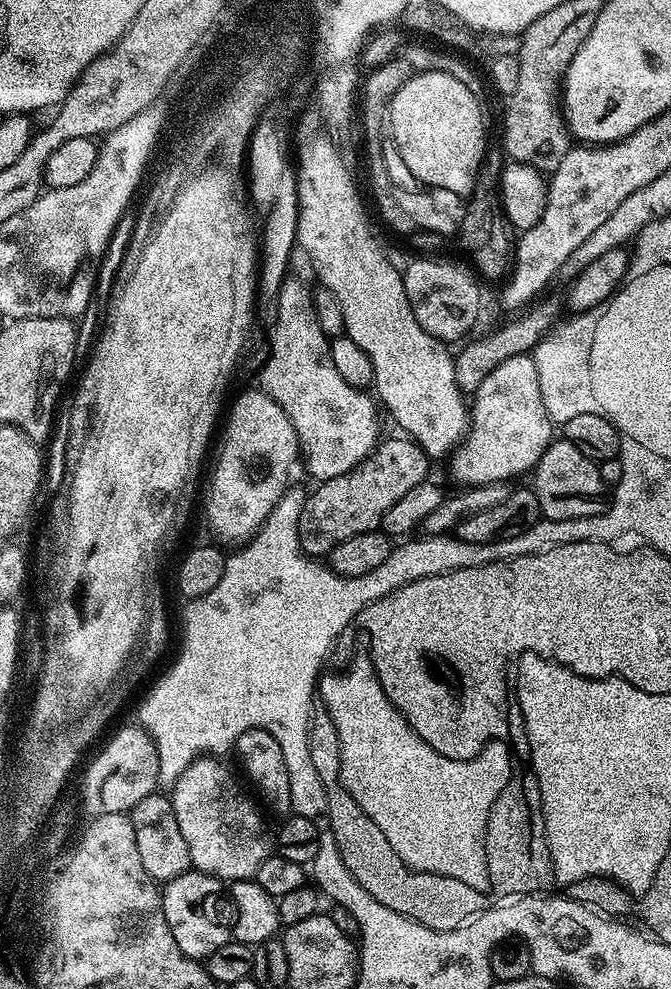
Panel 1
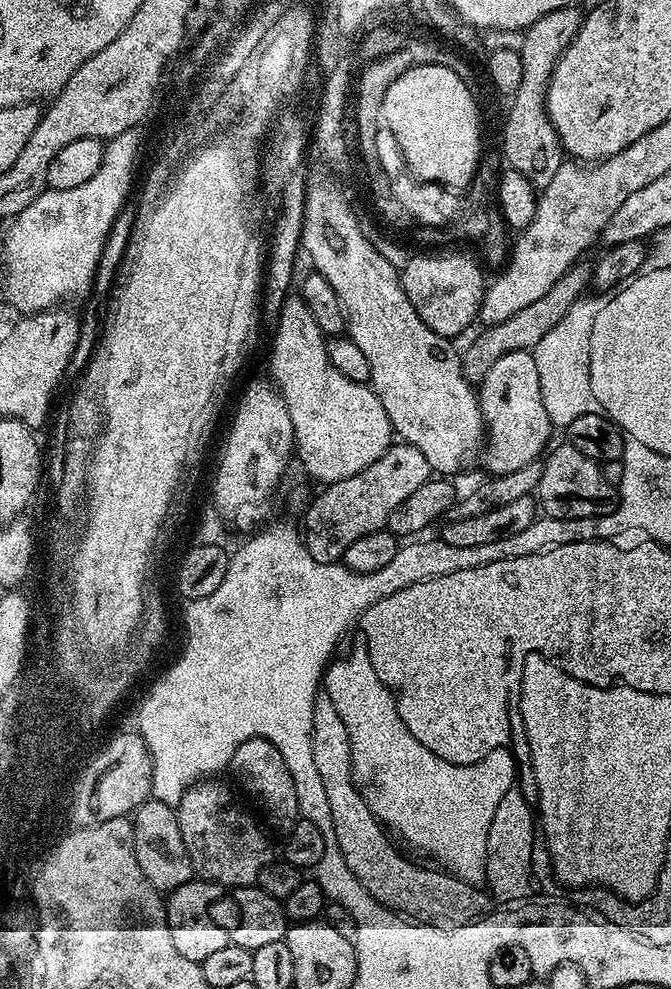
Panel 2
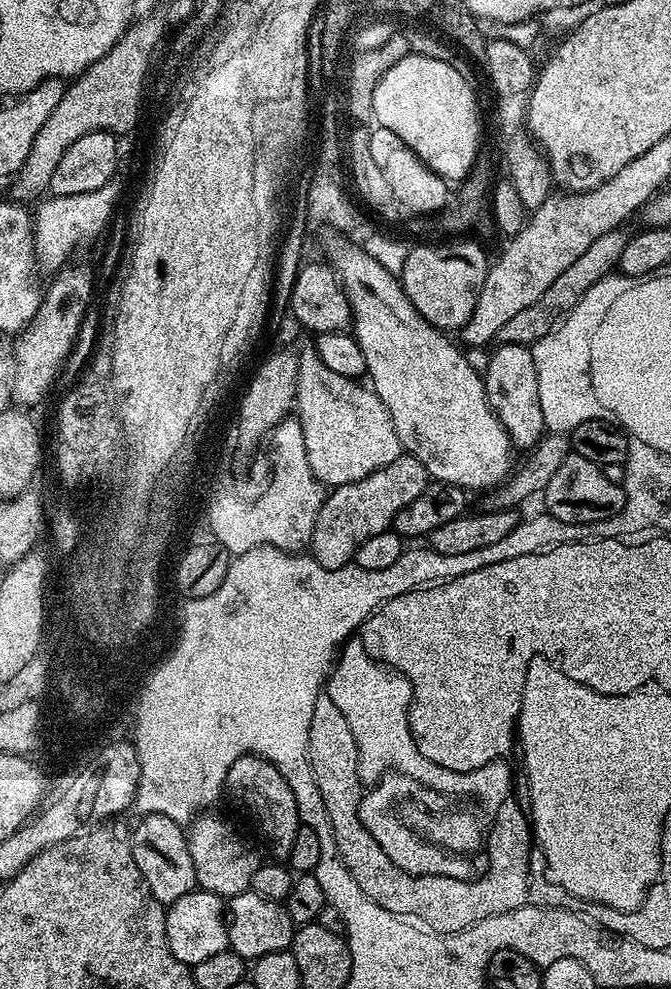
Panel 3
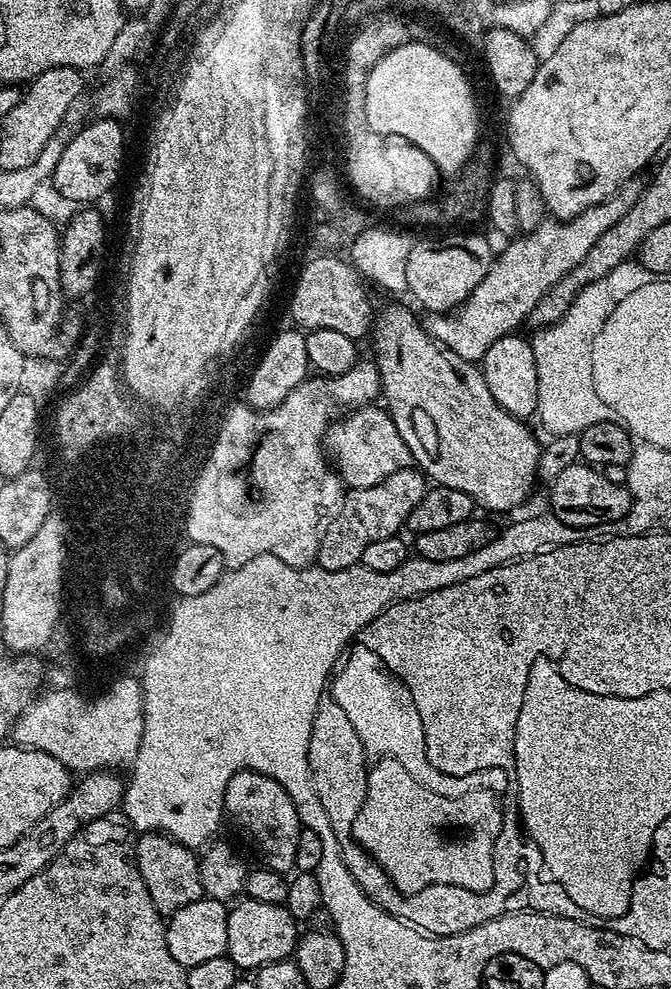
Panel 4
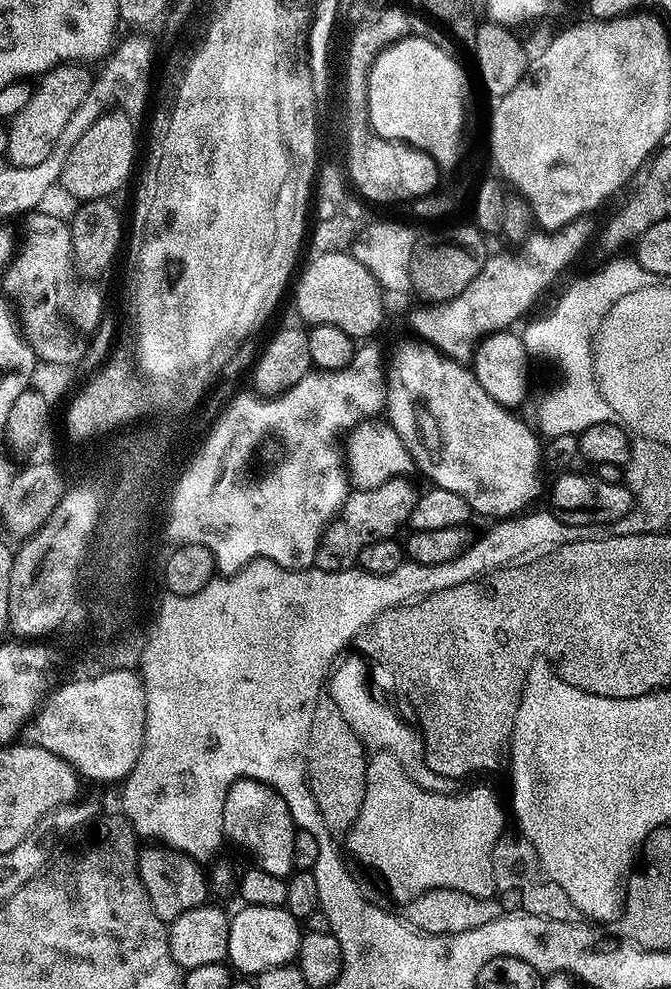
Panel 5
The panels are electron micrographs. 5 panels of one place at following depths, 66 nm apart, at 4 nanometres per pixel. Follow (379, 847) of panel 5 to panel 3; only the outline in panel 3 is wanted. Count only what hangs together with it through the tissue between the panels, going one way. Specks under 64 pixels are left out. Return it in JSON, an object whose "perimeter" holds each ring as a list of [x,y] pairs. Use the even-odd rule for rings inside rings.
{"perimeter":[[[391,770],[384,773],[375,784],[371,785],[363,793],[361,798],[360,816],[362,825],[370,832],[371,838],[382,846],[382,851],[390,858],[396,867],[401,867],[411,876],[416,875],[444,875],[446,878],[462,880],[473,879],[471,859],[457,858],[455,855],[446,854],[444,849],[429,842],[423,835],[411,832],[401,817],[391,811],[392,802],[403,792],[407,791],[407,781],[401,779],[401,775]]]}

